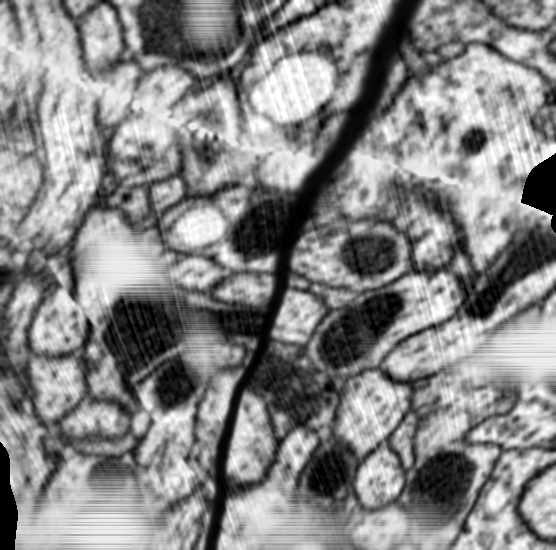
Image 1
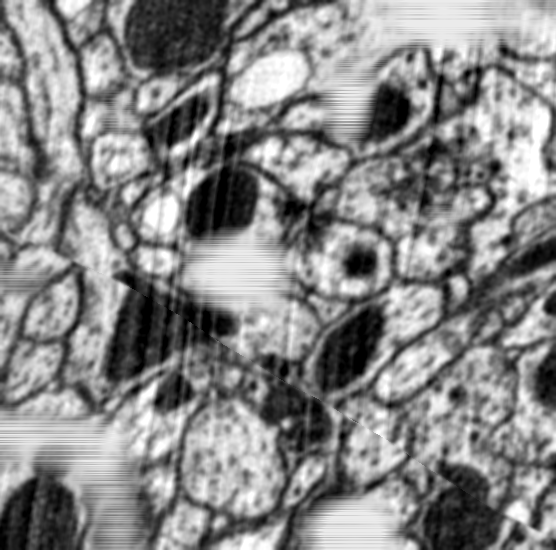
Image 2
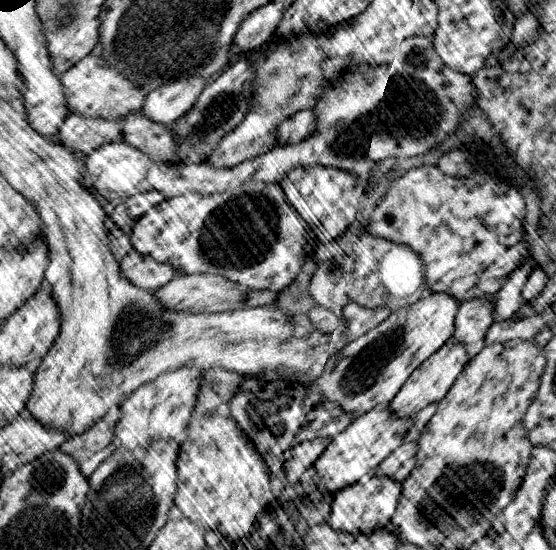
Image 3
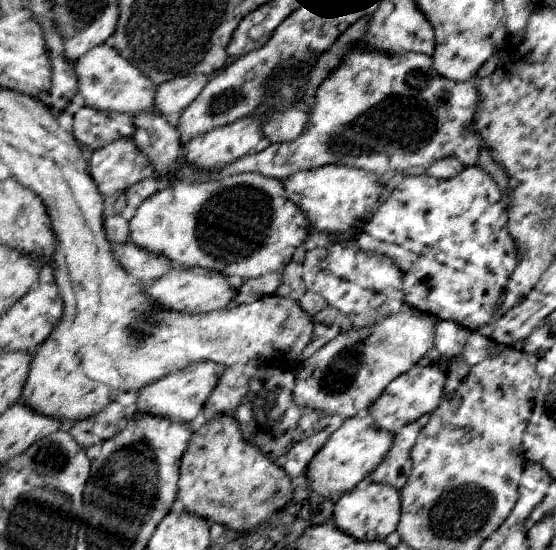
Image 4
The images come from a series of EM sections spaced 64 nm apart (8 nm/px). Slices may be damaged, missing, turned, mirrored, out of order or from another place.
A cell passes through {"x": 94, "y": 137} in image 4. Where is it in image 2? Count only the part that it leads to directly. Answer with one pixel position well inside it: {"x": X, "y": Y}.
{"x": 97, "y": 119}

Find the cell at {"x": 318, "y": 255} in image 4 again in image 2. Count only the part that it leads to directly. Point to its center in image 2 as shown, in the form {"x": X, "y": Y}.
{"x": 335, "y": 260}

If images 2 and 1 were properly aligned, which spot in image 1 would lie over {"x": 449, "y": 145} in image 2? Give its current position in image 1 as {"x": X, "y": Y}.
{"x": 427, "y": 122}

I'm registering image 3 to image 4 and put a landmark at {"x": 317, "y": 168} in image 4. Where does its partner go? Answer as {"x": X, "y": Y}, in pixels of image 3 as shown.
{"x": 314, "y": 171}

